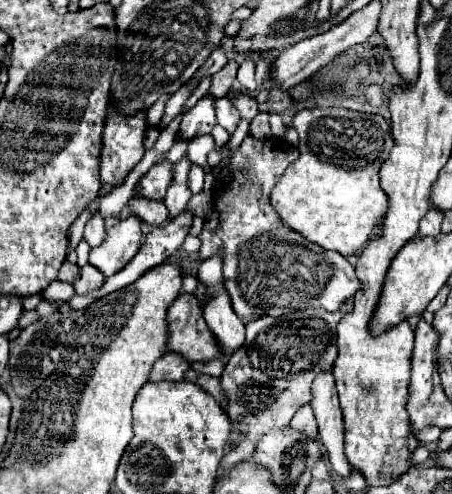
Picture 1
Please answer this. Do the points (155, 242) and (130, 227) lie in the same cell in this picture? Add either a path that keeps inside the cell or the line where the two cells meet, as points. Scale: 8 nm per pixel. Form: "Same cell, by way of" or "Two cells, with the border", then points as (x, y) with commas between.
Two cells, with the border (106, 277), (113, 276), (113, 274), (122, 270), (133, 260), (143, 245), (145, 234)

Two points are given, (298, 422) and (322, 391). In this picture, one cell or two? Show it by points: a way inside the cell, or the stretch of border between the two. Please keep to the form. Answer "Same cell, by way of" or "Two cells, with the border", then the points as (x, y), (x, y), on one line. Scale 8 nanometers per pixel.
Two cells, with the border (310, 405), (312, 406), (318, 424), (317, 438)

